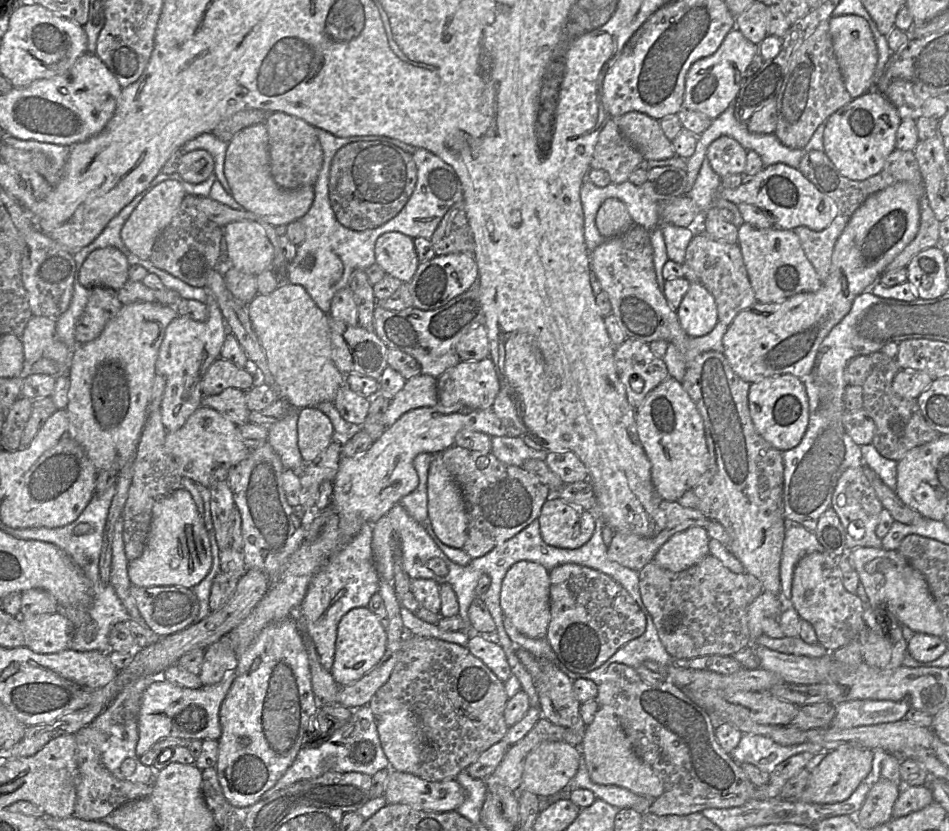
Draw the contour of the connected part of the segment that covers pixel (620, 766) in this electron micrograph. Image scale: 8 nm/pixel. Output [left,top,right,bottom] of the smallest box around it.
[580,706,664,799]

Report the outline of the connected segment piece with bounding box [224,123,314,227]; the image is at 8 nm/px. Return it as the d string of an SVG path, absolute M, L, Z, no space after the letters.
M265 123L246 127L233 136L228 142L224 172L236 202L274 227L299 220L308 212L314 201L314 186L285 190L274 181L270 170Z

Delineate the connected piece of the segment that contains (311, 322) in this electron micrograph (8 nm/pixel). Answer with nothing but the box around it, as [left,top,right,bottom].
[247,282,345,409]

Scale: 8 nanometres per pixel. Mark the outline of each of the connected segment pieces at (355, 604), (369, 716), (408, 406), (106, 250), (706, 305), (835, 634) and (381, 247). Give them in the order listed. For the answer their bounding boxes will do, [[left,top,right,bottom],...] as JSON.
[[294,524,379,672],[261,704,390,799],[383,373,439,428],[79,246,130,291],[676,282,718,337],[790,552,865,652],[374,231,420,283]]

